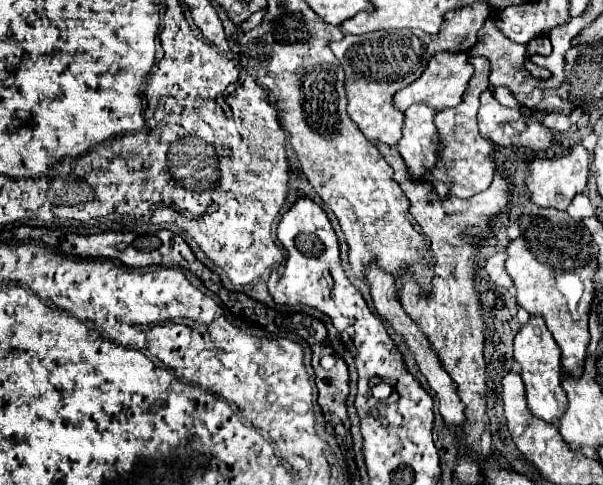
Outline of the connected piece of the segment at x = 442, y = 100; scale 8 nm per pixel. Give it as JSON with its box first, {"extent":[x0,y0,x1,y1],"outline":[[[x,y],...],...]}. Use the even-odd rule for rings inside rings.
{"extent":[394,53,474,111],"outline":[[[438,53],[430,59],[426,71],[418,81],[400,89],[394,95],[394,103],[398,111],[406,111],[412,103],[426,103],[436,111],[444,111],[448,107],[456,107],[462,101],[468,82],[474,75],[474,67],[468,63],[466,53]]]}

